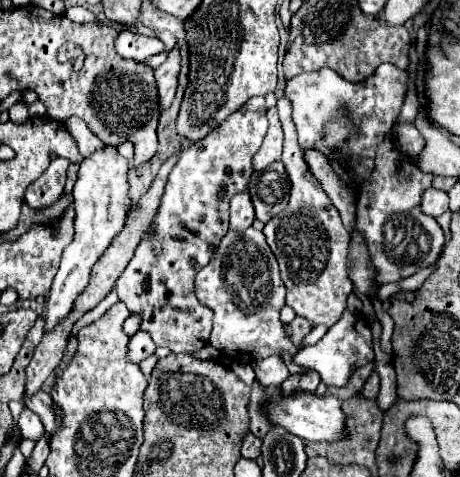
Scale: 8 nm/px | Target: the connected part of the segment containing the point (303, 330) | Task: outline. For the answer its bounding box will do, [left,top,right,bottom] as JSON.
[288,318,310,348]

